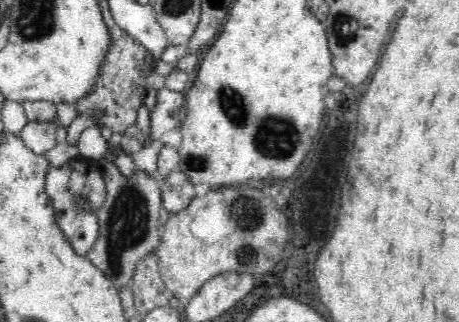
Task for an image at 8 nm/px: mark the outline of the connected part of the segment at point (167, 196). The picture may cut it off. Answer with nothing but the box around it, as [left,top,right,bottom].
[159,170,196,214]

